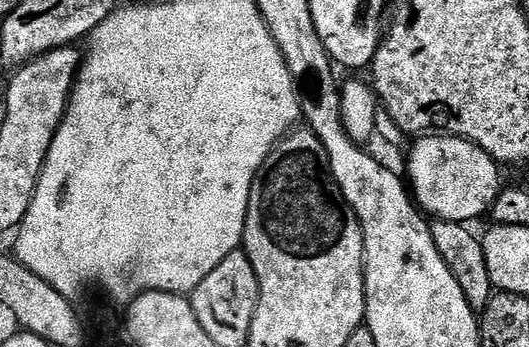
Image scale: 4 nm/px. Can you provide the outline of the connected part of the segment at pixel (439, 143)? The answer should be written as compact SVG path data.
M432 132L427 136L415 139L412 151L408 154L407 181L410 183L414 202L425 215L436 220L446 222L459 222L461 224L472 224L475 218L480 218L489 213L494 200L500 195L502 183L500 183L501 167L482 148L478 148L473 142L464 138L453 138L444 132Z

